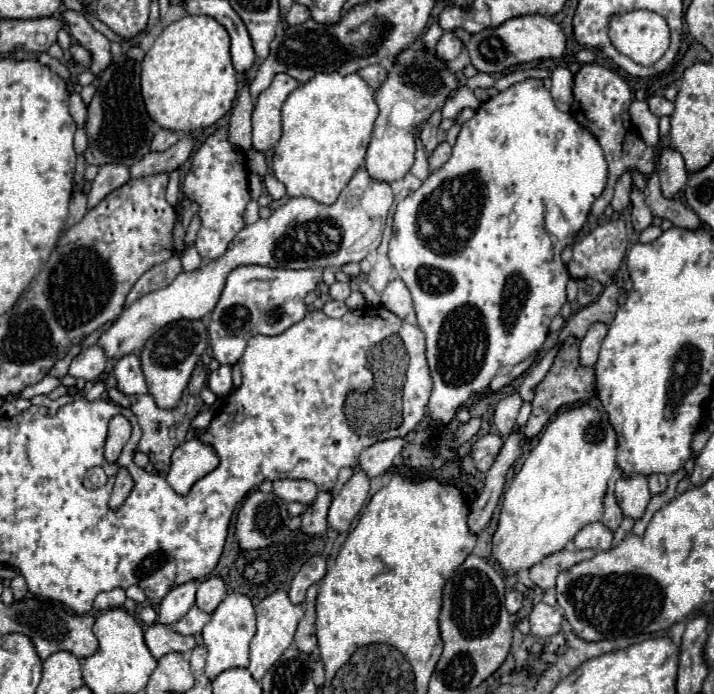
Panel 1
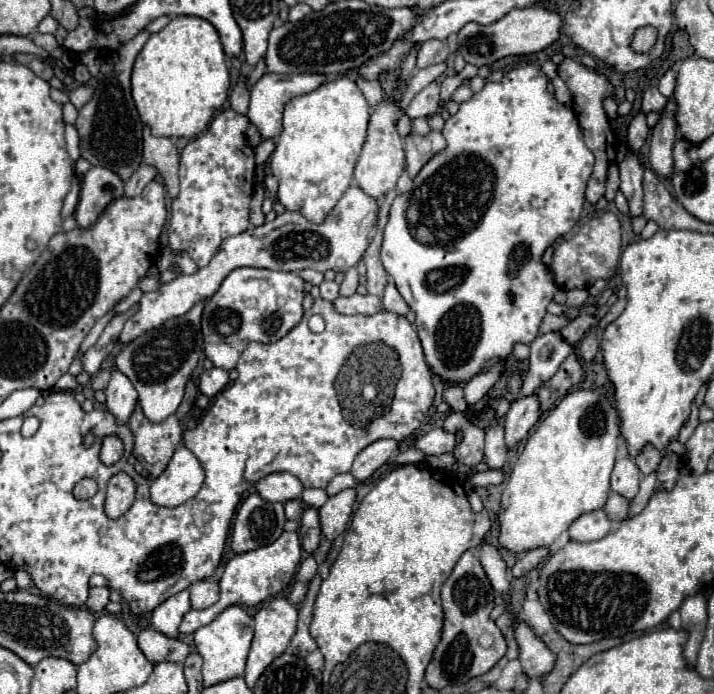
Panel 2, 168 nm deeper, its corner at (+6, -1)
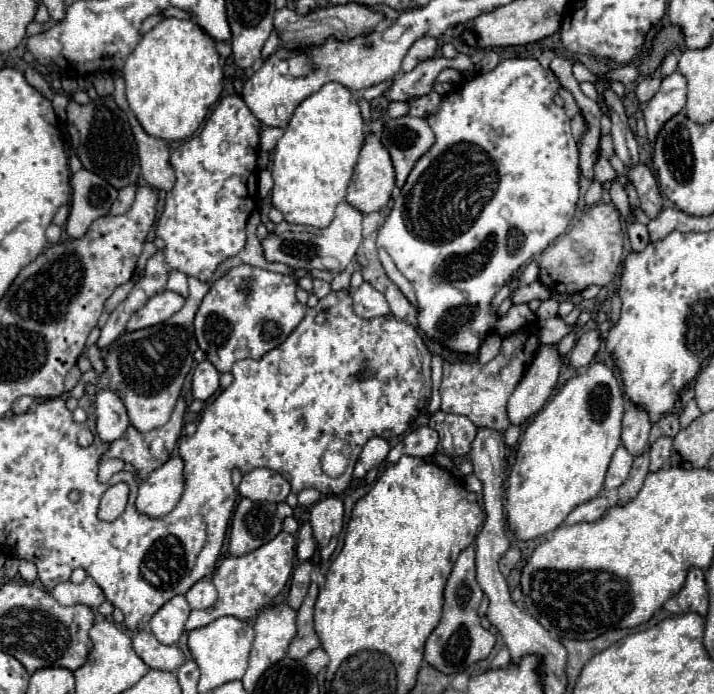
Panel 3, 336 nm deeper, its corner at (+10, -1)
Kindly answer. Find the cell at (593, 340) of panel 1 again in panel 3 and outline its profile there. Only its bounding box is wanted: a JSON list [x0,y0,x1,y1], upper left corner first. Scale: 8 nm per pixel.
[570,330,600,368]

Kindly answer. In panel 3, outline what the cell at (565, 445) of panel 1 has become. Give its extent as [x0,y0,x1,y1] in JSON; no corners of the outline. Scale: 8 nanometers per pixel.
[506,362,624,540]

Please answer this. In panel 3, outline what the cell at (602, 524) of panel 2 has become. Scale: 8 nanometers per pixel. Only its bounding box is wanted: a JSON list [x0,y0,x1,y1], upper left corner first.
[566,496,608,524]

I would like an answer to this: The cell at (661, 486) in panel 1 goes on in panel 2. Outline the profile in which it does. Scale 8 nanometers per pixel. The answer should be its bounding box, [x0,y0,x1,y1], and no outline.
[634,444,662,474]

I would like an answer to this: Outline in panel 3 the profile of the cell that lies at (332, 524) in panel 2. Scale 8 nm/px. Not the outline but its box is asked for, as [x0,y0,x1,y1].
[310,496,344,546]

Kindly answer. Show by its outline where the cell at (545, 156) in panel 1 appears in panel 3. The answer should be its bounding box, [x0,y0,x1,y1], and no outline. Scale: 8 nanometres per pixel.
[362,58,580,356]

